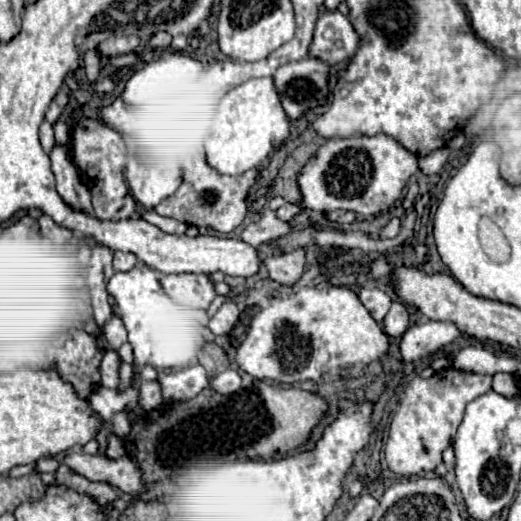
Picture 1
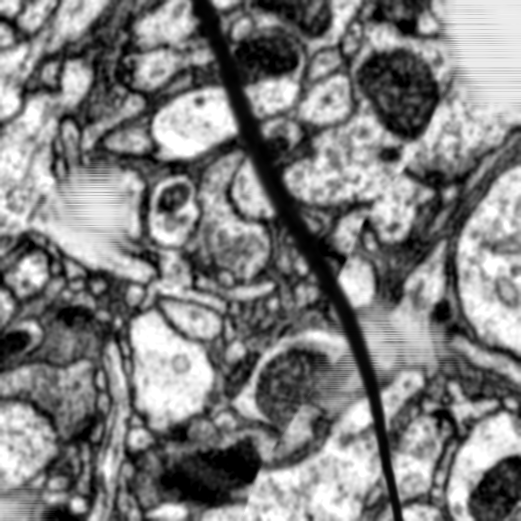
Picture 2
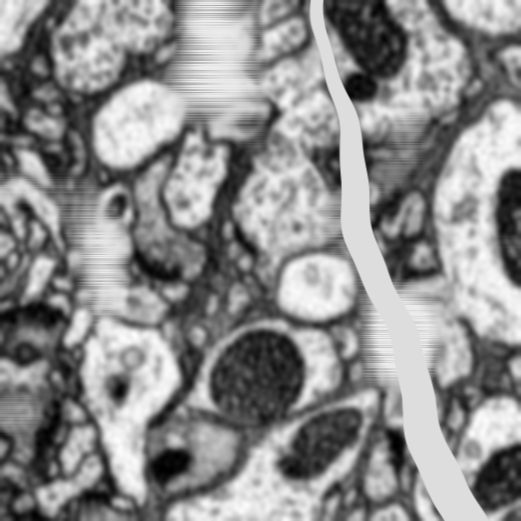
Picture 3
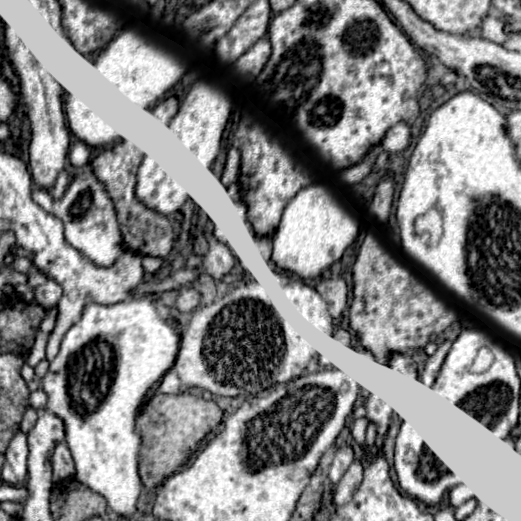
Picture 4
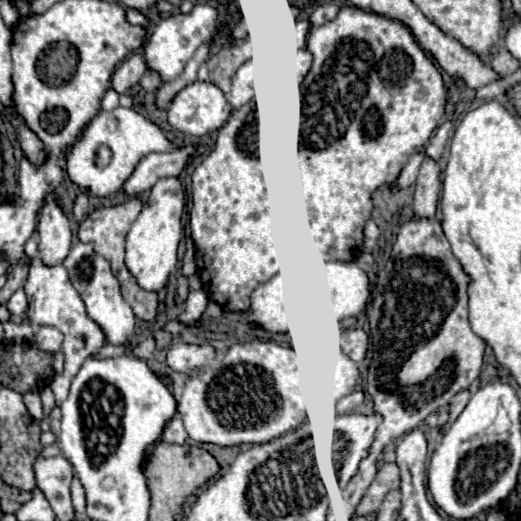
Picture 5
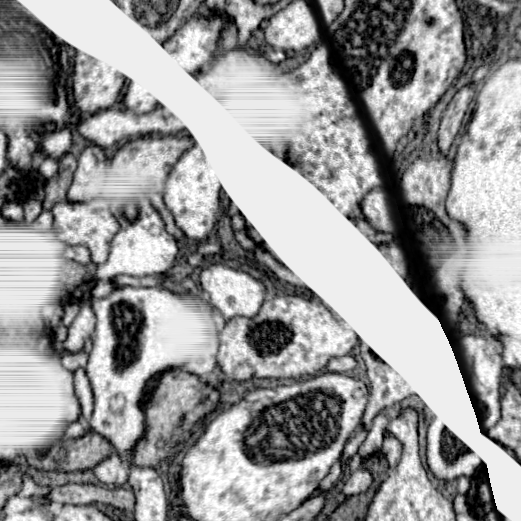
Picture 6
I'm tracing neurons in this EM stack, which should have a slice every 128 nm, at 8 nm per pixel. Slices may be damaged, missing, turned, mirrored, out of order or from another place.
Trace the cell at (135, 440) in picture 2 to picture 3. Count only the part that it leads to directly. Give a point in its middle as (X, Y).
(84, 438)

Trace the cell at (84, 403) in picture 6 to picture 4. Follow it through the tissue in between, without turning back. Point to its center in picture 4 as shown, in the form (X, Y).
(64, 465)

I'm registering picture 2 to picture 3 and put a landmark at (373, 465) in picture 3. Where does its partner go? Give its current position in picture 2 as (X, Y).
(400, 457)

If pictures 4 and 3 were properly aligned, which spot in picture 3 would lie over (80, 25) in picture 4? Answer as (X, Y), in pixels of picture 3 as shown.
(77, 80)

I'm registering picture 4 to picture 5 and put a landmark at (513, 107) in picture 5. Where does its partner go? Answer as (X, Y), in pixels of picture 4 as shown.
(485, 79)

